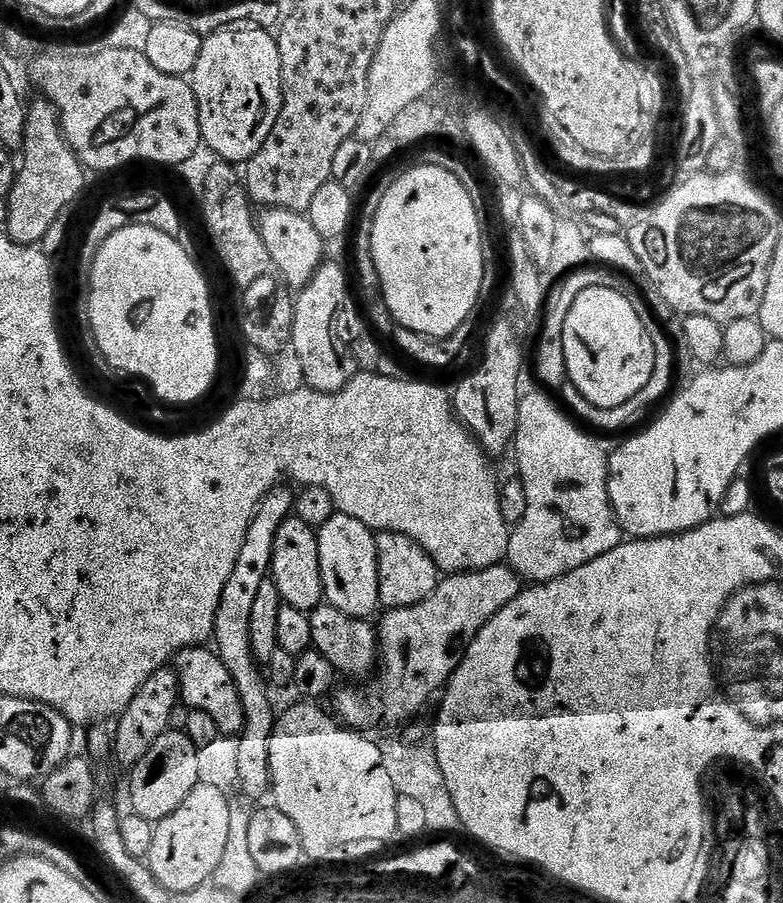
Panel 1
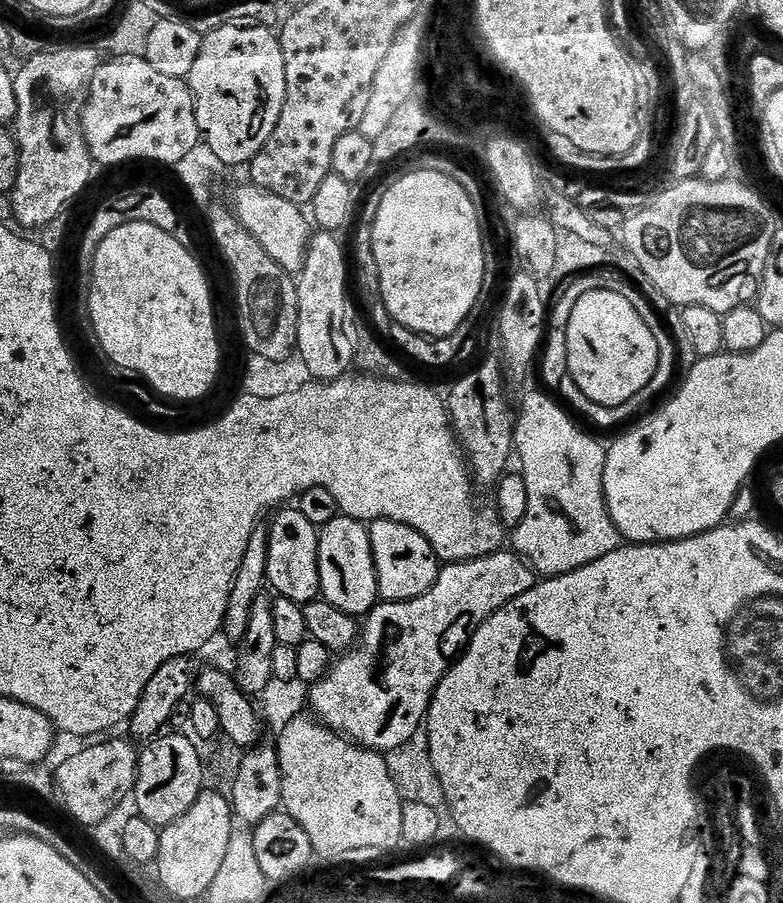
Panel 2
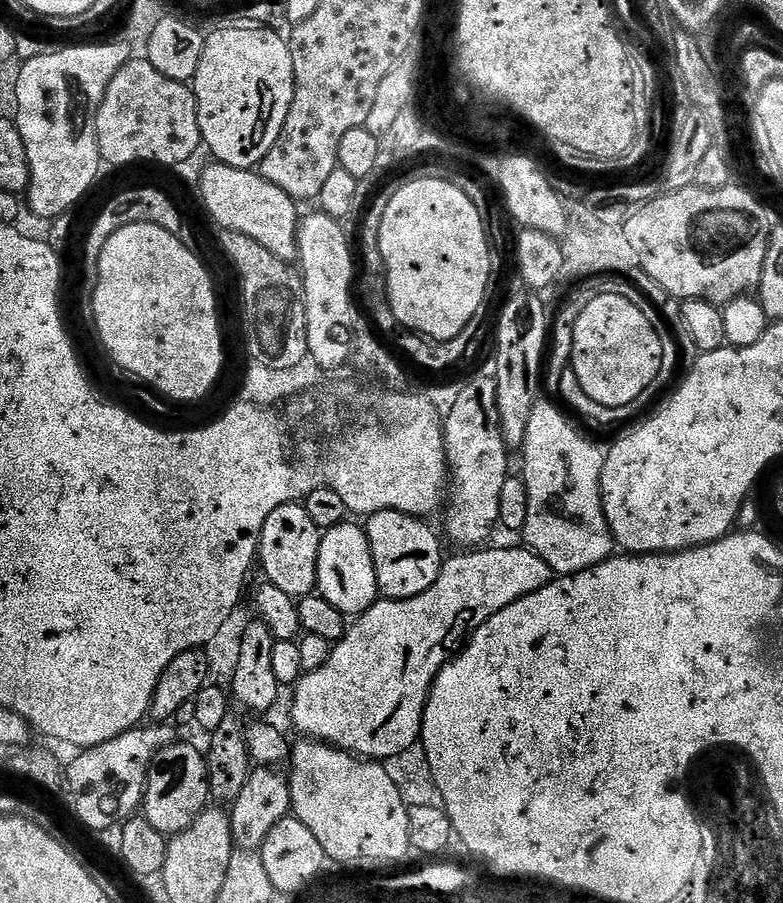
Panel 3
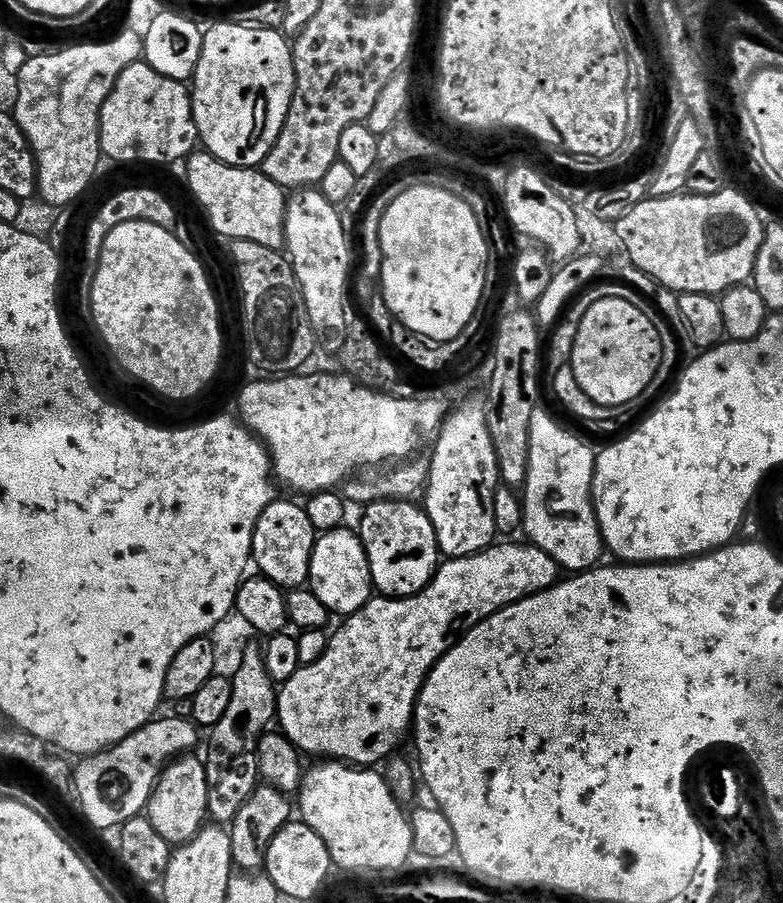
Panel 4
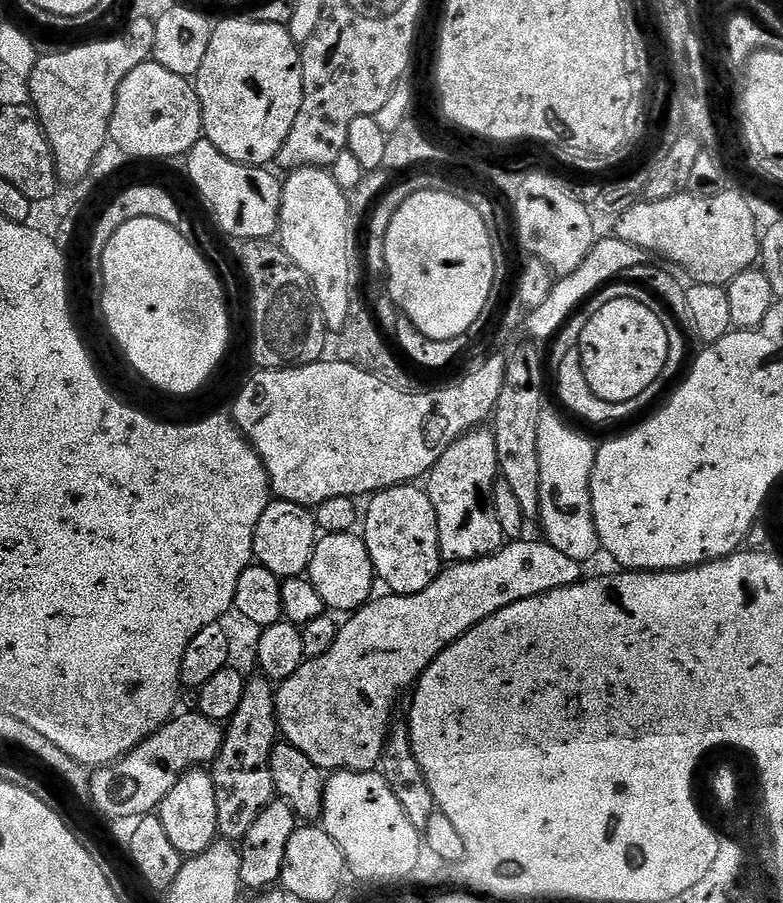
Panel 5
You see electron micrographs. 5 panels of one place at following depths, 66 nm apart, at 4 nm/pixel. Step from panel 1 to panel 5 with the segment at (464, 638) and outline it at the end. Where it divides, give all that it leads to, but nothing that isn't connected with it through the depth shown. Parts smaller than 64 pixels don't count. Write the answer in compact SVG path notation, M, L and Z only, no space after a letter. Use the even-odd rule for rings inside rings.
M521 538L505 543L499 552L492 552L477 560L466 560L445 567L440 575L418 594L393 596L384 594L381 600L369 599L362 608L347 617L348 620L335 633L333 644L316 659L305 659L290 678L279 681L274 692L275 715L278 724L289 734L287 743L305 756L319 770L347 770L370 772L379 765L390 728L388 715L396 704L400 692L407 693L419 680L432 659L462 638L486 618L522 602L526 598L541 596L559 588L579 584L581 565L559 552L547 542Z

